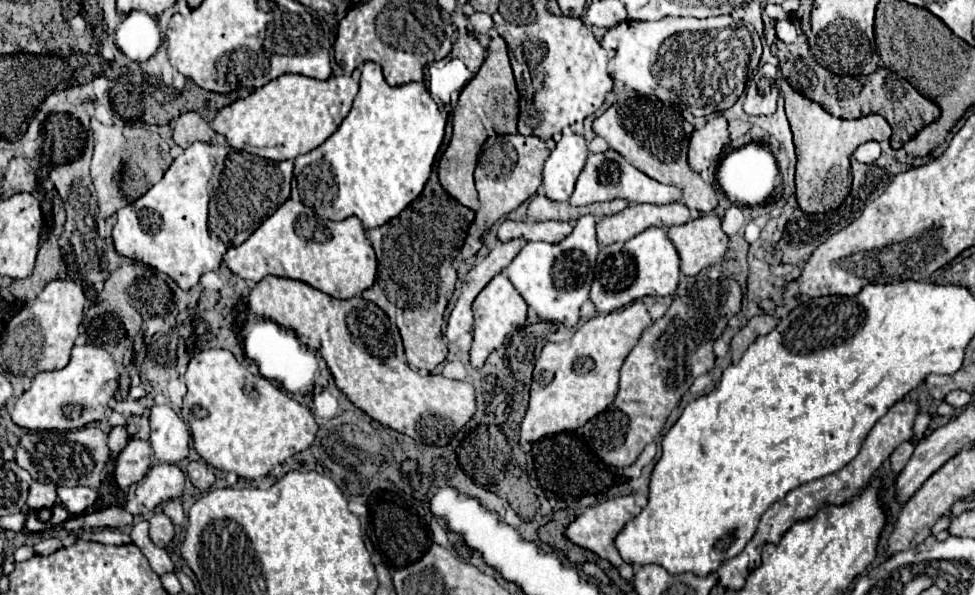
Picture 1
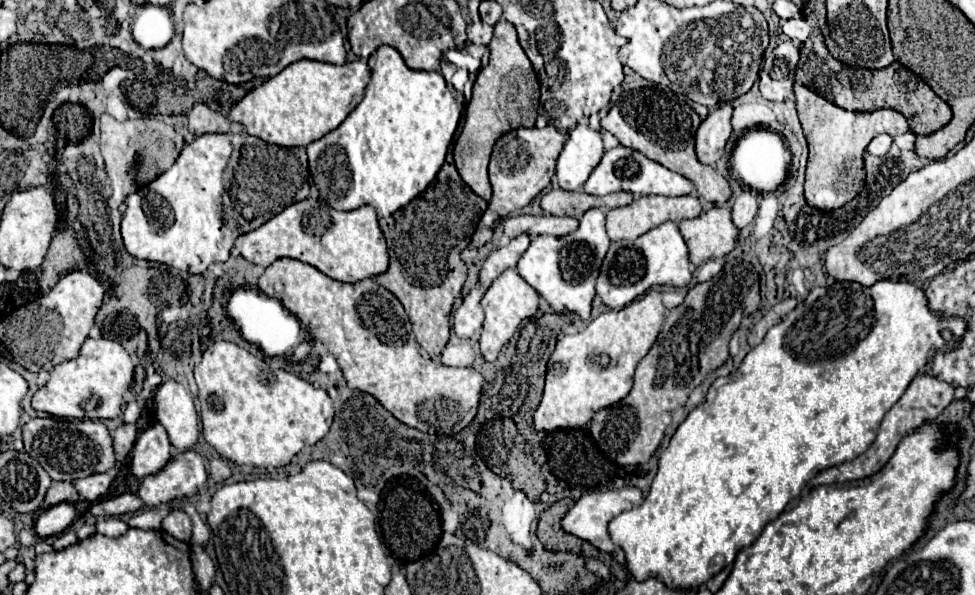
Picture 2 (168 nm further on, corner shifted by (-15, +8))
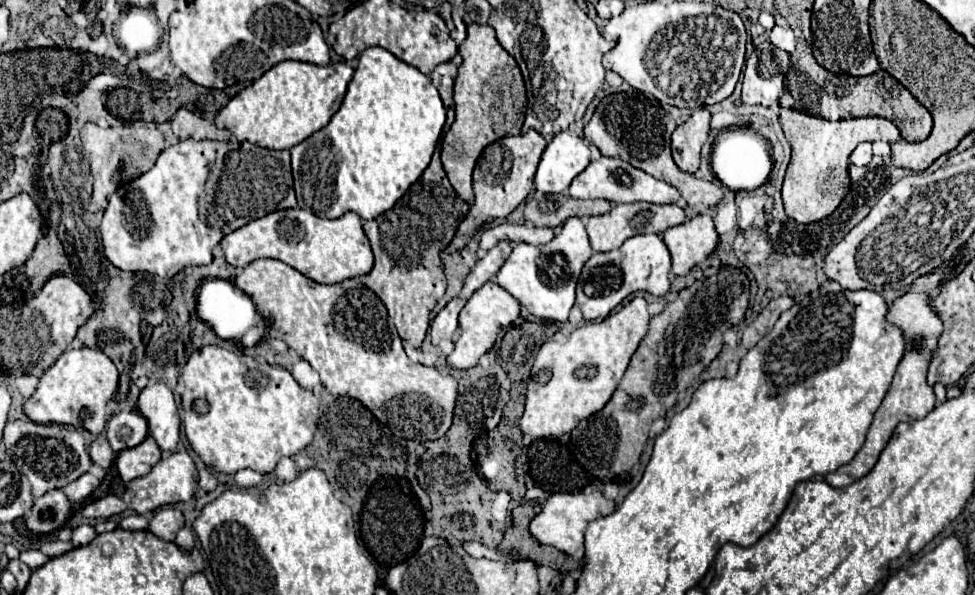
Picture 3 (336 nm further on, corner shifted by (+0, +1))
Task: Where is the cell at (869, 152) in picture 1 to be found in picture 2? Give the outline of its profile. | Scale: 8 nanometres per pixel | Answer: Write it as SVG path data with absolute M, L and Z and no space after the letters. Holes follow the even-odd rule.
M878 134L870 144L868 144L868 152L874 156L884 156L890 150L892 138L888 134Z

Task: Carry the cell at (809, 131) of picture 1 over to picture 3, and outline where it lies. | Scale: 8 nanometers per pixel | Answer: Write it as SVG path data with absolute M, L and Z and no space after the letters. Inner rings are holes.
M781 109L783 133L791 145L791 163L783 181L785 213L797 223L815 223L831 215L849 191L849 155L863 141L899 141L899 129L883 117L825 121L795 109Z

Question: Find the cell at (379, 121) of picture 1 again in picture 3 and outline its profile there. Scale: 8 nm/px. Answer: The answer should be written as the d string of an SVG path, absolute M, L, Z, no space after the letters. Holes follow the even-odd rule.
M367 47L359 55L359 65L353 73L339 111L323 129L289 149L293 179L301 185L301 195L317 217L333 219L345 215L347 211L353 211L365 221L375 219L377 215L391 209L421 177L431 161L443 125L445 107L431 79L417 67L397 59L387 49Z

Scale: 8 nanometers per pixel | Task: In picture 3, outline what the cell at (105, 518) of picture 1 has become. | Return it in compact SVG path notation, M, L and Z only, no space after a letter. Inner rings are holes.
M107 495L95 503L89 503L85 509L83 509L83 517L111 517L111 515L119 515L127 509L127 505L115 497L115 495Z

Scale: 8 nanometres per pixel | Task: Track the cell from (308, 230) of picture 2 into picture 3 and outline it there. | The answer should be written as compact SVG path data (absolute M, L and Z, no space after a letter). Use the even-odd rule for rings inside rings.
M301 207L273 211L225 235L221 239L221 247L233 267L247 267L255 259L271 257L325 285L335 285L351 277L361 277L373 267L371 245L367 235L363 233L361 219L355 213L345 213L339 219L321 219Z

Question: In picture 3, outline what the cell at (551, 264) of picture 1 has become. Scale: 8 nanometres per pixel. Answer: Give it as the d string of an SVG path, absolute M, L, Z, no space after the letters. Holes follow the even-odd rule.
M579 217L567 219L561 231L547 245L519 243L497 273L497 283L511 293L519 305L543 321L567 321L575 305L575 285L587 259L593 255L585 223Z

